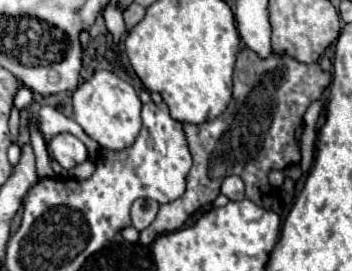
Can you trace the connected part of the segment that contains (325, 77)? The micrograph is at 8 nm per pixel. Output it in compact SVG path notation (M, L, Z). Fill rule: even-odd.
M242 49L238 53L238 59L236 59L232 101L226 107L226 111L222 115L218 115L216 119L200 123L200 125L190 125L190 123L184 125L184 133L186 133L190 153L192 153L192 159L194 159L194 165L188 173L188 177L186 177L184 195L178 197L172 203L160 205L160 211L158 211L154 223L140 233L140 243L150 245L158 235L180 229L194 211L212 203L218 197L222 179L228 177L228 175L234 175L234 173L238 177L242 177L242 181L246 185L246 197L250 201L258 203L264 209L272 209L276 213L282 213L282 207L278 205L278 193L274 197L274 189L268 183L268 173L272 169L286 169L290 163L300 163L300 145L298 145L298 139L296 139L296 129L300 127L308 105L312 101L320 99L322 91L328 85L330 85L330 73L322 71L318 63L304 65L304 63L298 63L296 59L290 59L288 55L282 55L282 57L270 55L268 59L260 59L250 49Z

